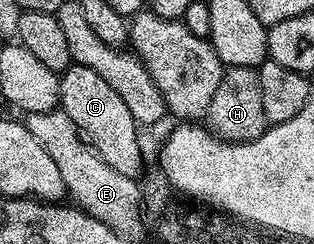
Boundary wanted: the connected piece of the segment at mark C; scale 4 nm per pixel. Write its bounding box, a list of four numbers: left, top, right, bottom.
[58,63,134,166]

